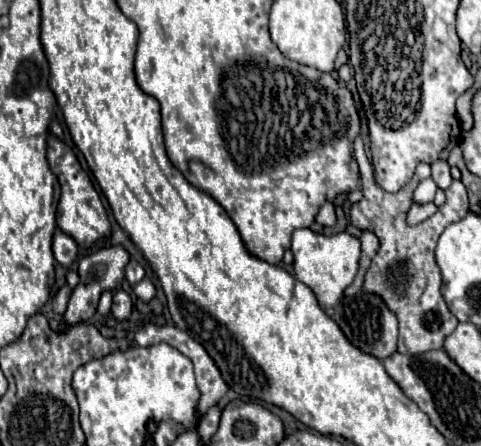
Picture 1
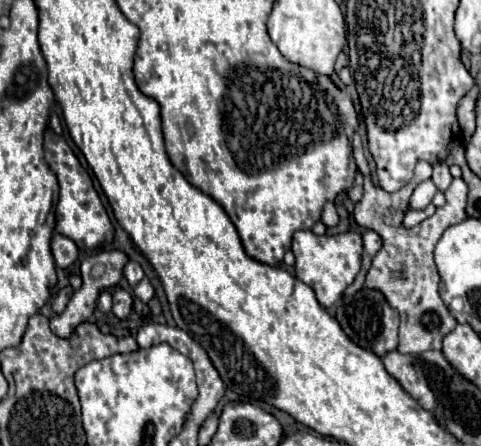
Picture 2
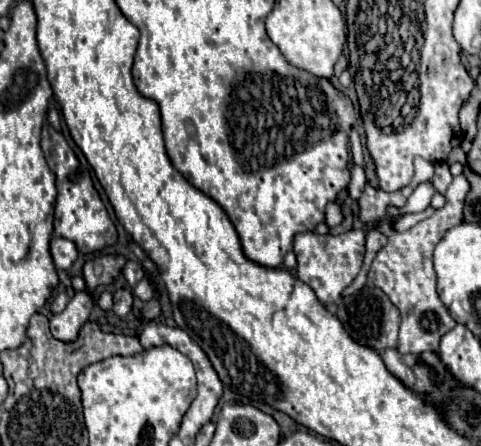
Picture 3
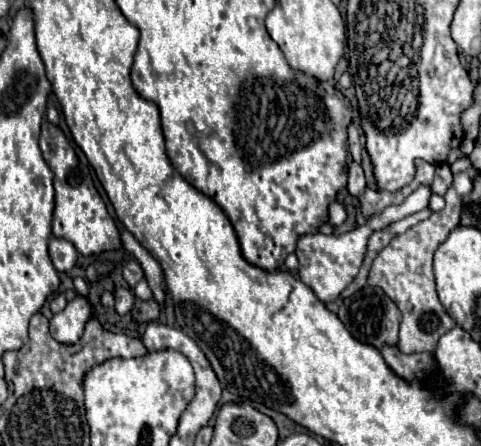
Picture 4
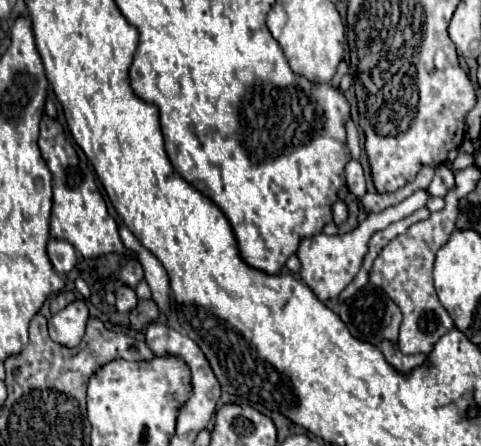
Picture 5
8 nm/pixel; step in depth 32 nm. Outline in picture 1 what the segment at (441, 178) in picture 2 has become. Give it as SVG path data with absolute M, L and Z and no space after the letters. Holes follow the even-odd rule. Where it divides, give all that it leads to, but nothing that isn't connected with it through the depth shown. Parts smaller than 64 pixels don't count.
M446 160L432 162L432 178L438 184L438 188L442 188L442 190L446 190L450 186L452 176L450 176L450 166Z

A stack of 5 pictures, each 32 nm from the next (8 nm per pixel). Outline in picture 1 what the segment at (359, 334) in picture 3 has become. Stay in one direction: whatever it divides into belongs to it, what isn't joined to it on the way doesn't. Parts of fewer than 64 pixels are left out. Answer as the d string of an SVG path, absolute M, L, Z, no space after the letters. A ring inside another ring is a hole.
M360 290L352 298L348 298L348 296L342 298L334 308L332 320L340 326L340 330L350 340L350 344L360 348L362 352L366 352L370 356L376 356L380 360L384 360L384 358L392 356L392 352L396 352L396 342L398 342L396 316L386 308L386 304L376 294Z

